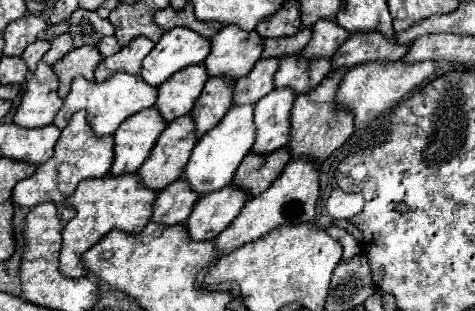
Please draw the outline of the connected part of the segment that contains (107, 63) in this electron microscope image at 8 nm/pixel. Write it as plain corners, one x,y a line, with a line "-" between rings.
137,37
133,39
127,47
123,47
119,53
103,59
95,71
95,79
97,83
105,81
107,77
119,73
119,71
125,71
125,73
131,73
131,75
139,75
141,71
141,61
151,53
151,49
155,47
155,43
147,37

